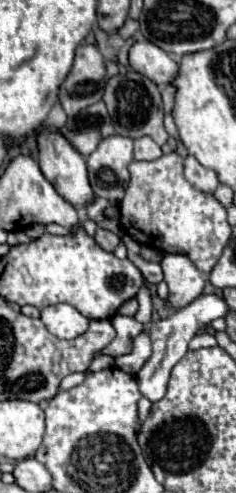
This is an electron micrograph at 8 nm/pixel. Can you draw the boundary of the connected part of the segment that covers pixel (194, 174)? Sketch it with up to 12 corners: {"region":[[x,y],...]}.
{"region":[[185,159],[185,177],[199,191],[213,193],[219,185],[213,169]]}

